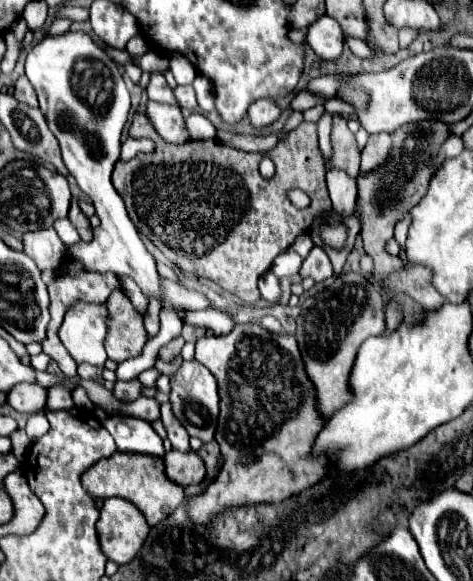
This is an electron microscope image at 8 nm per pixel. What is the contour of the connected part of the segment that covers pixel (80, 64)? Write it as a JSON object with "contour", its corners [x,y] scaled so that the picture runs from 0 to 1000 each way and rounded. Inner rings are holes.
{"contour":[[[137,55],[129,62],[104,62],[82,69],[57,93],[57,107],[53,107],[53,127],[61,134],[61,141],[70,145],[78,169],[82,169],[82,186],[108,220],[108,227],[116,231],[116,238],[129,248],[129,262],[133,262],[133,279],[142,286],[142,293],[159,303],[167,324],[197,344],[197,355],[205,361],[205,372],[214,375],[214,389],[197,399],[197,413],[180,423],[150,423],[142,430],[142,437],[150,441],[154,454],[146,461],[154,465],[201,465],[201,468],[243,468],[247,475],[273,475],[277,482],[285,482],[285,489],[294,489],[298,503],[311,513],[332,513],[340,520],[345,530],[362,530],[374,537],[374,544],[387,551],[391,547],[391,530],[370,530],[362,523],[353,523],[353,516],[345,516],[345,503],[340,503],[340,475],[332,472],[328,461],[328,444],[311,434],[298,406],[290,403],[285,386],[277,382],[260,341],[247,334],[247,327],[235,317],[235,296],[243,279],[252,275],[256,265],[256,227],[260,217],[268,210],[268,196],[277,186],[277,169],[273,158],[264,151],[260,131],[252,124],[252,114],[243,103],[235,103],[222,86],[214,79],[205,79],[197,72],[197,65],[180,55]]]}

